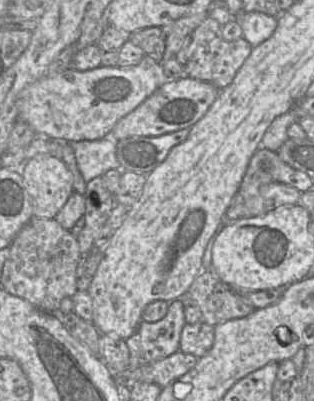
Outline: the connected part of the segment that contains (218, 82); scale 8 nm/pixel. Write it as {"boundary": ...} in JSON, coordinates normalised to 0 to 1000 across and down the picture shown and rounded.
{"boundary":[[[691,90],[624,122],[589,160],[589,172],[605,195],[710,222],[739,204],[803,122],[806,117],[774,92],[717,102]]]}

